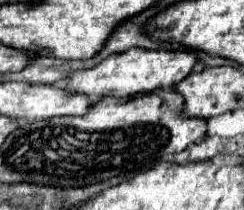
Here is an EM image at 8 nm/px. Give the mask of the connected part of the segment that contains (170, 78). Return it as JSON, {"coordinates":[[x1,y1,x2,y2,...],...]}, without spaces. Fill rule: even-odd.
{"coordinates":[[128,49,120,55,110,55,100,65,84,71,76,71,66,89,84,93,90,97,134,97,140,93,150,93,156,89,166,89,178,85,186,79,194,67,198,65,198,57,194,51,170,51,170,49]]}

